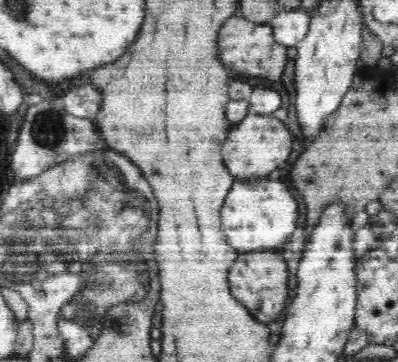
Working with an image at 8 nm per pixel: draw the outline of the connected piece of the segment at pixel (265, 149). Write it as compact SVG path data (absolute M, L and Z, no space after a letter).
M249 112L241 123L233 125L223 147L221 156L225 167L233 177L241 177L243 180L255 178L269 178L271 171L275 171L279 165L283 165L293 149L293 135L287 131L287 127L281 120L273 115L261 115Z

